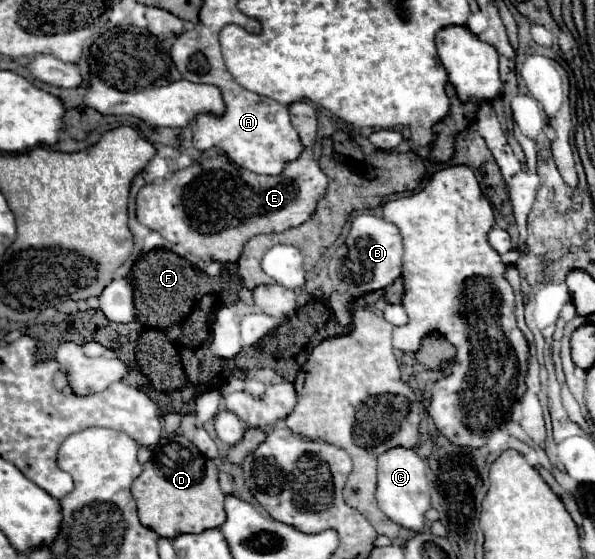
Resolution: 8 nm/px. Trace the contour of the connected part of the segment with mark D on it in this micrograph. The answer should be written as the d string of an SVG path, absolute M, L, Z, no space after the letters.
M177 434L161 438L161 442L153 448L141 476L131 486L141 524L159 536L167 536L169 540L179 534L197 534L209 528L219 528L225 522L225 494L219 488L217 472L217 466L207 460L187 438Z

